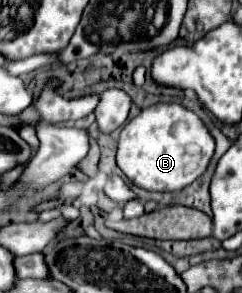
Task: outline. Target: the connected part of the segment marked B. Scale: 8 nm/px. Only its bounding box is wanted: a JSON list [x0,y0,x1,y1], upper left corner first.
[117,103,215,191]

